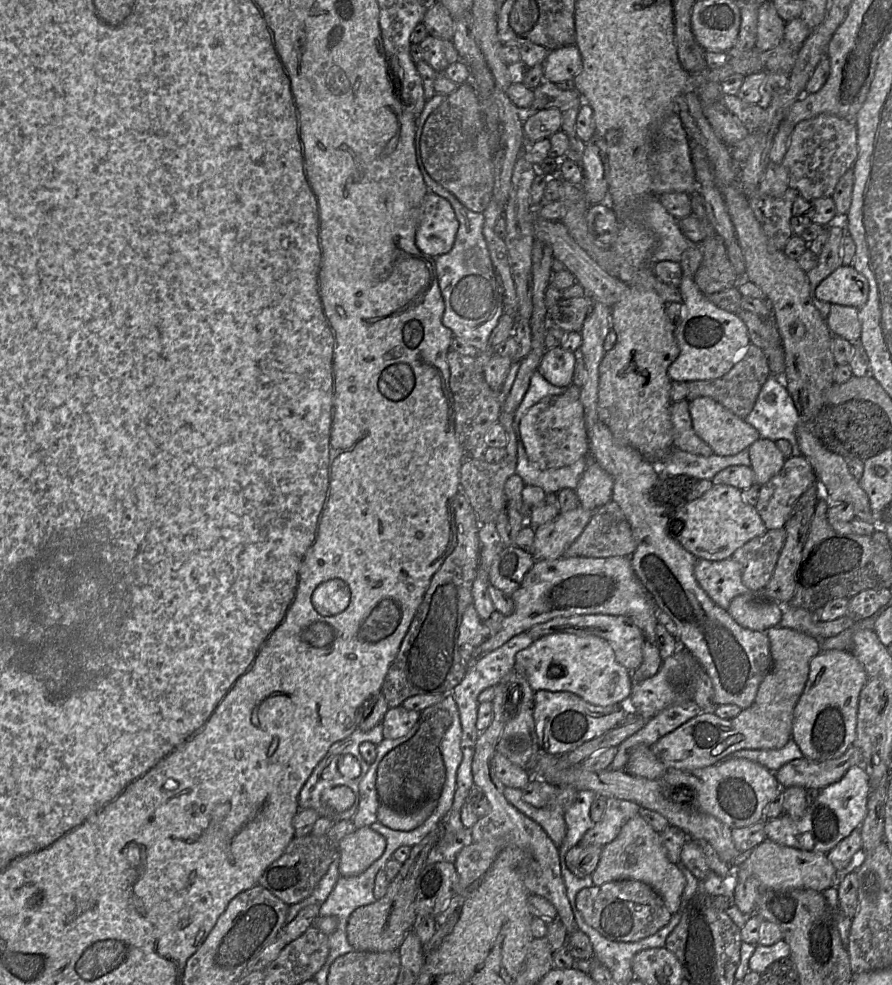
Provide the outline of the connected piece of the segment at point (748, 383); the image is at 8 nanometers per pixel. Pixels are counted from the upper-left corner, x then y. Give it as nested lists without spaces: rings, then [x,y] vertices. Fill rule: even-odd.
[[[750,343],[743,352],[742,358],[721,378],[688,382],[686,399],[690,402],[699,397],[710,397],[744,419],[752,411],[762,386],[770,376],[768,360],[763,350]]]

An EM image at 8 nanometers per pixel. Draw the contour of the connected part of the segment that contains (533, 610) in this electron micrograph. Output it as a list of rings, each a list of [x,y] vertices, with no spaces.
[[[561,557],[536,560],[520,587],[511,595],[514,610],[505,616],[501,629],[475,649],[476,658],[483,657],[505,644],[512,637],[531,627],[559,617],[605,614],[632,616],[642,613],[652,598],[635,575],[630,557],[607,558]]]

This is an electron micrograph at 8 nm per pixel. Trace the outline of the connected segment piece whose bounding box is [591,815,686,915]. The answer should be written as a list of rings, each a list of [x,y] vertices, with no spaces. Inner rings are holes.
[[[640,815],[627,821],[617,837],[602,847],[599,862],[591,878],[595,886],[625,879],[642,881],[659,893],[672,915],[679,910],[686,885],[685,876],[678,865],[668,859],[660,841],[660,833],[656,832]]]

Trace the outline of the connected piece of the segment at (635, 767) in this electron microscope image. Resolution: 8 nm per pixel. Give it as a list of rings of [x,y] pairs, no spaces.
[[[640,744],[630,751],[624,770],[632,776],[649,780],[659,780],[668,771],[653,752],[652,746],[644,744]]]

